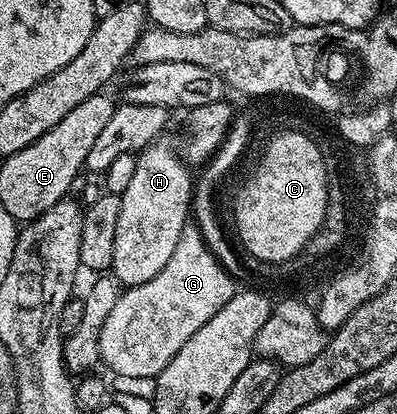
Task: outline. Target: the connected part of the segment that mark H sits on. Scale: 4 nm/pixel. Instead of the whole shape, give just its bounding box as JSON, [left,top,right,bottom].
[111,144,194,287]

